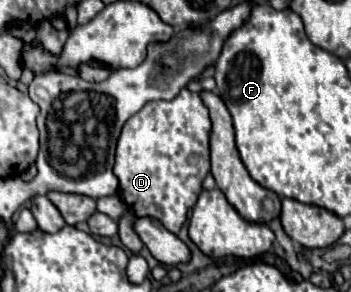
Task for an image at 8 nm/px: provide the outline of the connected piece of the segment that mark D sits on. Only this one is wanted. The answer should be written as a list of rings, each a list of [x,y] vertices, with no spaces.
[[[181,89],[171,101],[149,101],[139,113],[127,119],[121,129],[115,153],[115,175],[119,177],[119,193],[135,215],[159,219],[171,233],[179,233],[187,219],[187,211],[197,203],[201,183],[209,173],[209,131],[211,119],[207,107],[197,93]]]

